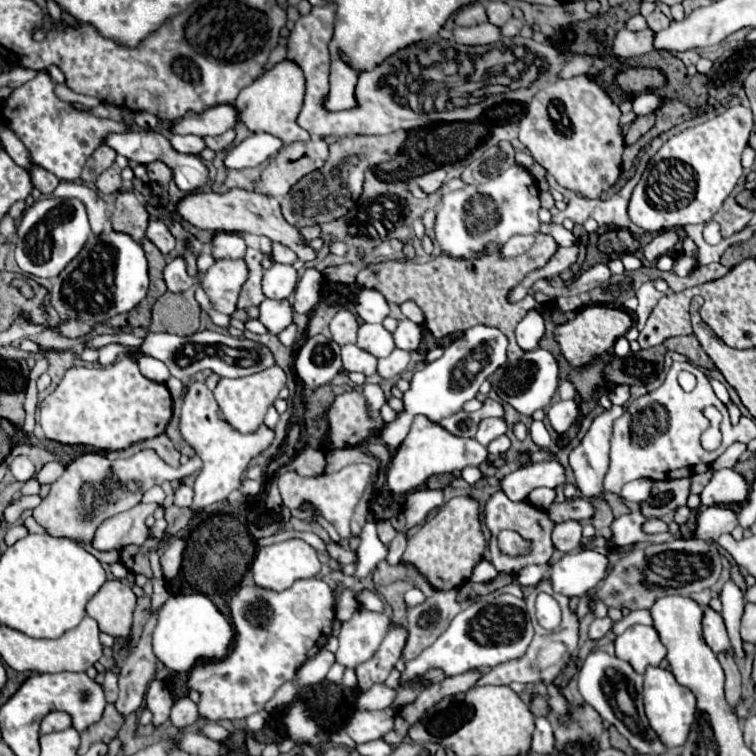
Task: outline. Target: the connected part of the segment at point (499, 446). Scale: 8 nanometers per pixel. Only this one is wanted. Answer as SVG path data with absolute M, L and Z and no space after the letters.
M500 436L498 440L492 440L488 444L488 452L492 454L492 458L500 458L502 454L506 454L510 448L510 438L508 436Z

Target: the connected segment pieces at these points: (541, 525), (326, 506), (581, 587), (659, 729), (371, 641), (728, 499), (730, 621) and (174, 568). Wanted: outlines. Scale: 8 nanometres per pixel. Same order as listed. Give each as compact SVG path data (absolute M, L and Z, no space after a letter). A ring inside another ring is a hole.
M494 494L494 496L490 496L490 500L488 500L486 506L484 506L484 524L486 524L486 528L488 528L490 534L492 534L490 544L488 544L488 556L490 556L490 560L492 560L492 564L496 566L498 572L514 574L514 570L522 570L522 568L528 566L528 564L544 566L544 564L548 564L548 560L552 558L552 554L554 554L554 550L556 550L554 544L552 544L552 530L554 530L556 524L550 520L548 512L534 508L528 498L524 498L524 500L520 500L520 502L512 502L506 494ZM500 530L514 530L514 532L518 532L522 538L532 540L532 544L534 544L532 554L520 556L520 558L512 558L512 556L500 554L498 544L496 544L496 536L498 536Z
M348 466L336 474L320 474L320 476L298 476L296 472L286 472L278 476L278 488L284 504L294 510L302 500L310 500L318 506L322 516L336 528L342 538L350 538L350 518L358 504L360 494L364 492L370 480L370 466Z
M596 550L566 554L552 566L550 578L554 592L566 596L584 596L606 576L606 568L608 558Z
M646 668L644 674L644 710L646 710L646 718L652 726L652 730L658 734L660 742L666 748L678 748L686 742L690 726L694 722L696 716L696 698L688 688L682 688L674 674L670 670L664 668Z
M356 610L350 622L342 624L338 634L338 652L336 662L344 664L346 668L356 668L358 664L366 662L380 646L382 638L390 628L390 618L386 614L370 612L370 610Z
M732 468L716 470L700 494L704 506L742 506L748 502L748 496L750 484Z
M726 582L722 592L720 592L720 600L722 600L722 618L726 622L726 630L734 648L734 654L744 660L744 642L740 638L740 618L744 612L744 598L742 598L742 590L734 584L734 582Z
M172 538L162 556L160 556L160 562L162 562L162 570L164 570L164 578L170 580L174 578L178 572L180 572L180 564L182 564L182 548L184 548L184 540L180 538Z

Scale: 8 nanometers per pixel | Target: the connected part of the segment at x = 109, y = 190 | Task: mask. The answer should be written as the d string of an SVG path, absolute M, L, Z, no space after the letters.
M108 168L106 172L102 172L96 180L96 188L102 192L102 194L114 194L122 188L122 178L120 178L120 172L116 168Z

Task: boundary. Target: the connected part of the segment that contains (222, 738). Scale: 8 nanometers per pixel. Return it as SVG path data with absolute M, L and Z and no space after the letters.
M208 722L208 724L200 726L200 734L210 738L210 740L216 740L216 742L226 742L230 738L230 732L224 726L214 724L214 722Z

